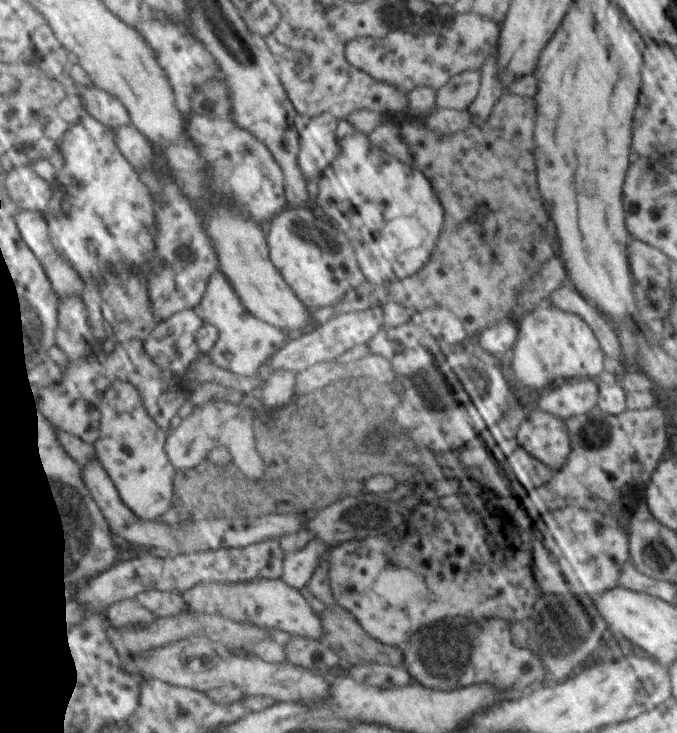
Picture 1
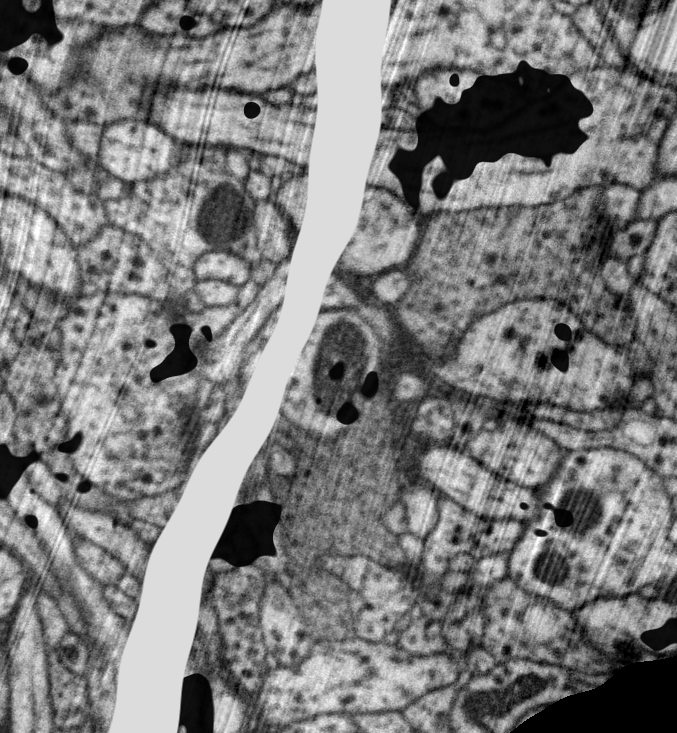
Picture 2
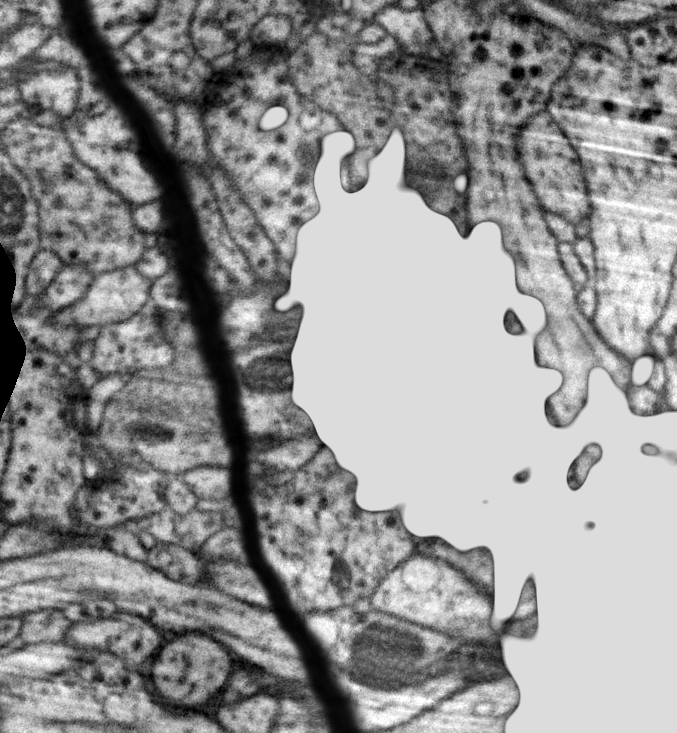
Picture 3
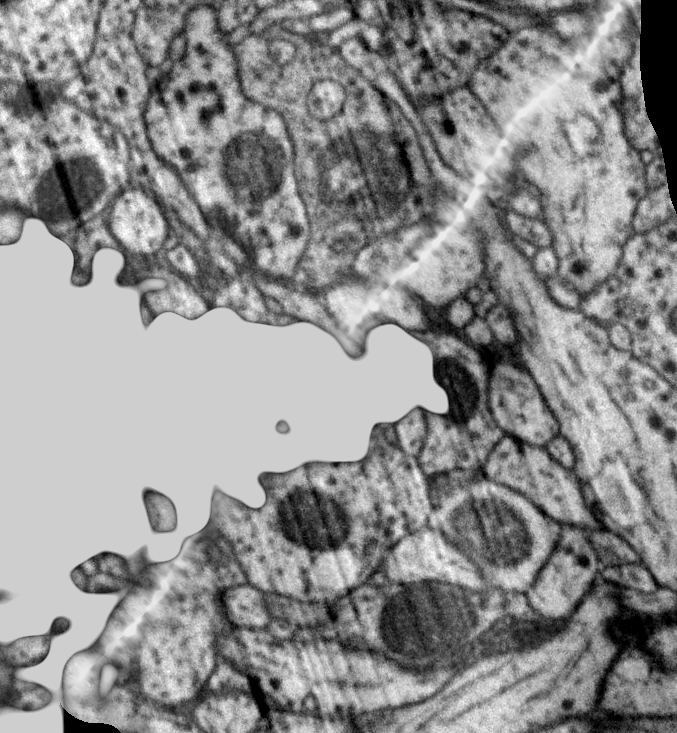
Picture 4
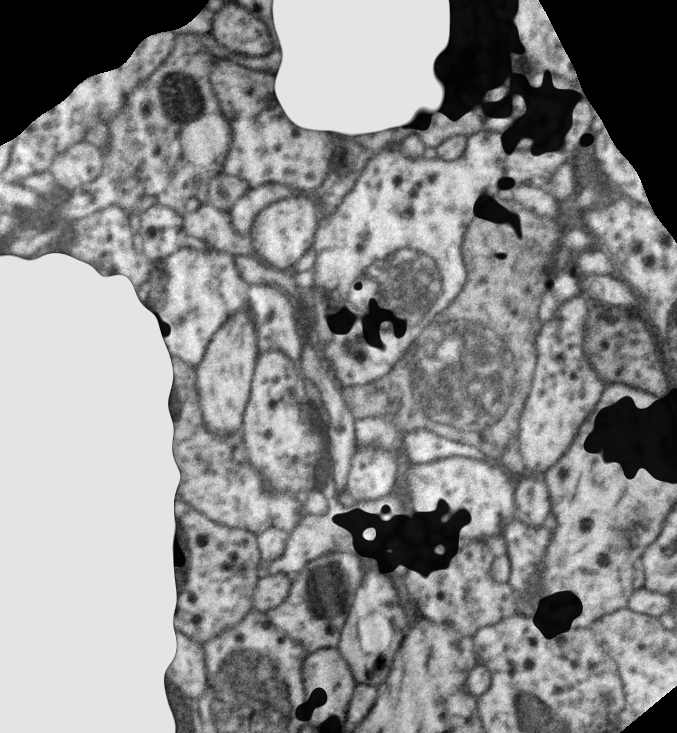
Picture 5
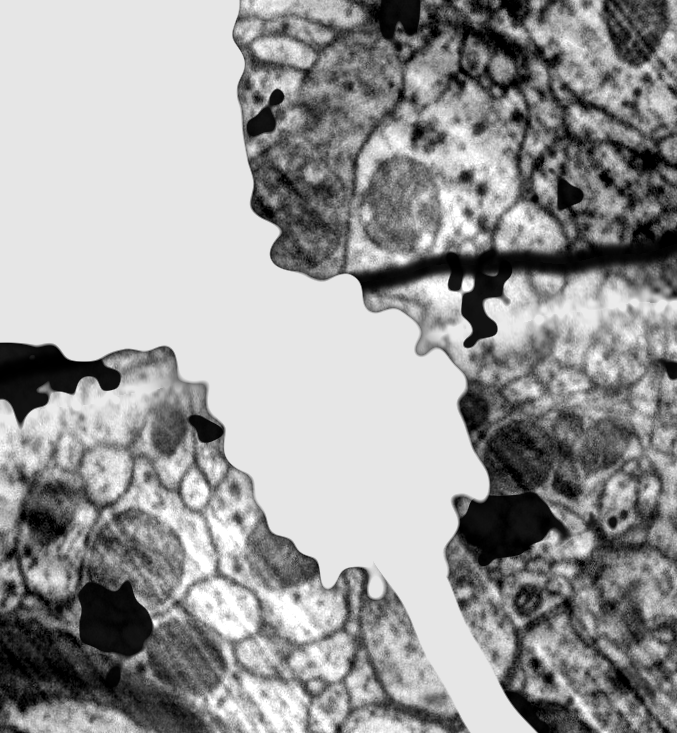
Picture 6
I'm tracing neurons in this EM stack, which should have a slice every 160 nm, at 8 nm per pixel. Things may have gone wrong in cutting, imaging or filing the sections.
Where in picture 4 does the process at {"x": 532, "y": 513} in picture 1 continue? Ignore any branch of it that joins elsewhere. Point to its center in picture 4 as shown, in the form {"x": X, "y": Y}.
{"x": 450, "y": 379}

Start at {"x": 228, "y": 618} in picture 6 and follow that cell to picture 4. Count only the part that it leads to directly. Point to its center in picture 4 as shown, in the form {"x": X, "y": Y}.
{"x": 426, "y": 556}

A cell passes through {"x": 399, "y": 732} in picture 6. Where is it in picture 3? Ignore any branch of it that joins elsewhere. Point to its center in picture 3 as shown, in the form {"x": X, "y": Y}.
{"x": 252, "y": 720}

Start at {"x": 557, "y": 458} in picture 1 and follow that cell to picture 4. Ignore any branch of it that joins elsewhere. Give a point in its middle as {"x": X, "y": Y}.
{"x": 412, "y": 428}

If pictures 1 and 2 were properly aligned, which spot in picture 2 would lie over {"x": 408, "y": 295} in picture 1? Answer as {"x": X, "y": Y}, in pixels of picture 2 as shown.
{"x": 449, "y": 358}

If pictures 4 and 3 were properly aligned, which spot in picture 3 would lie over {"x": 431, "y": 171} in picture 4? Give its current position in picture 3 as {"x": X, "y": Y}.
{"x": 488, "y": 181}

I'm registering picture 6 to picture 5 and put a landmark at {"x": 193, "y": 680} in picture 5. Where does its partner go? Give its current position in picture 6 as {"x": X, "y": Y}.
{"x": 178, "y": 597}

